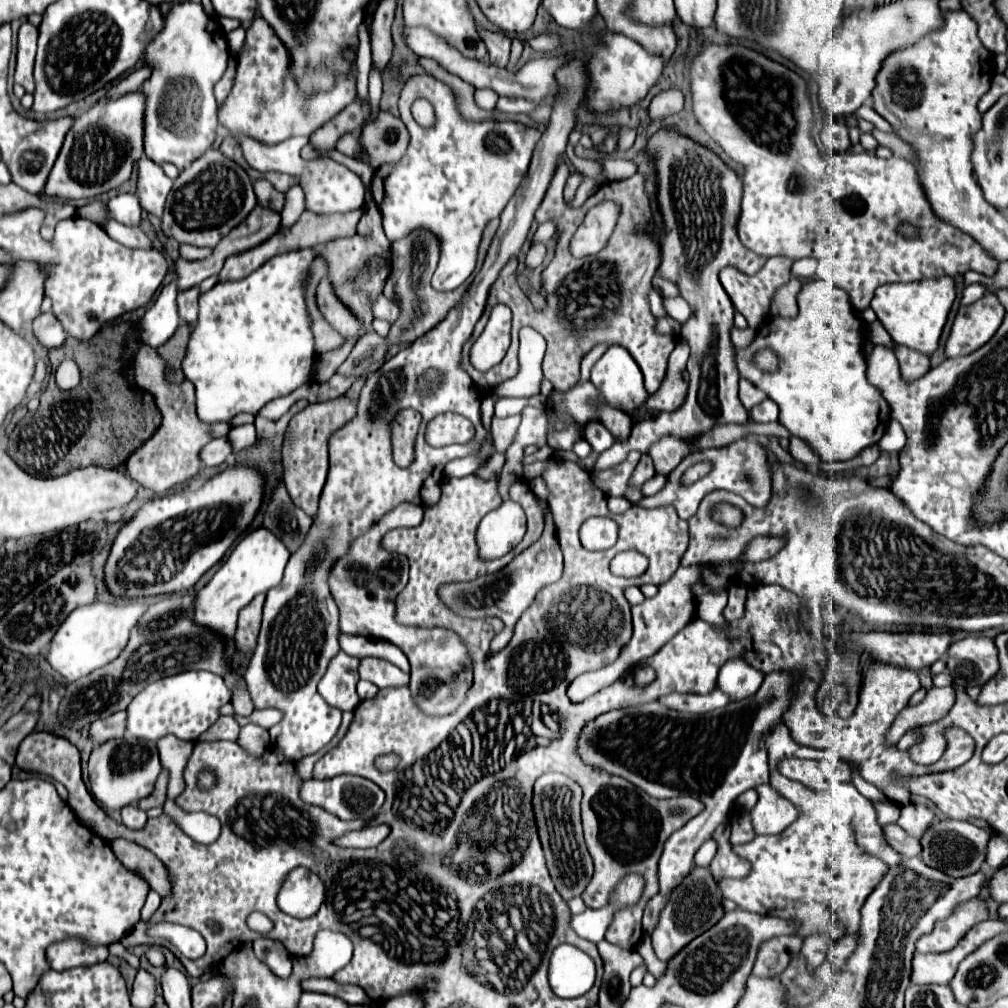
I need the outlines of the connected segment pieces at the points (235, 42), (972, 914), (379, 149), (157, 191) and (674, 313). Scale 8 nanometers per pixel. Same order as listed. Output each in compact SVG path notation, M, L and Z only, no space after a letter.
M238 27L238 29L230 31L226 37L228 37L228 45L230 45L232 55L238 55L238 53L242 51L242 47L244 47L244 39L246 39L246 31L244 31L244 27Z
M974 897L962 905L958 905L950 917L940 919L934 929L922 935L916 943L916 951L920 953L944 953L958 945L958 941L978 923L990 919L988 903L982 897Z
M380 111L358 135L358 143L362 147L362 157L358 157L358 161L368 163L374 169L384 163L398 163L406 153L408 141L410 135L402 119L388 111Z
M148 157L140 159L138 171L140 171L140 175L138 175L140 205L150 215L156 215L158 219L162 219L164 203L166 203L166 197L172 189L172 179L166 177L162 167L156 165L154 161L150 161Z
M674 297L674 299L664 299L664 307L668 309L668 315L672 319L676 319L678 323L686 323L688 317L692 315L692 309L688 305L686 299L682 297Z

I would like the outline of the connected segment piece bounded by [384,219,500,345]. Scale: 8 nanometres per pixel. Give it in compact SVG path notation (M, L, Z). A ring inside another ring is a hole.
M492 219L486 229L484 229L484 237L482 237L480 247L478 250L478 261L476 271L469 277L469 279L456 291L452 293L436 293L432 287L430 287L430 273L432 269L436 269L438 265L438 259L440 259L440 241L434 233L426 231L426 229L416 229L412 231L410 235L398 239L398 241L392 241L390 243L390 259L392 259L392 271L390 271L390 277L386 281L386 287L384 287L384 293L386 297L394 297L396 293L400 293L400 297L404 297L404 343L412 343L416 341L418 337L426 335L430 329L434 329L440 321L446 319L448 311L454 309L458 305L458 301L464 297L466 289L472 283L476 274L480 271L488 247L496 235L496 229L500 224L499 219Z

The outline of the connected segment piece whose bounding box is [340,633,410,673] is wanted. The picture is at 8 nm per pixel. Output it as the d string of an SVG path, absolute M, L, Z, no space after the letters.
M340 633L340 647L358 659L364 659L364 657L388 659L390 663L400 667L404 673L410 673L410 663L406 659L406 655L392 643L386 643L380 639L370 639L370 637L354 637L354 635Z

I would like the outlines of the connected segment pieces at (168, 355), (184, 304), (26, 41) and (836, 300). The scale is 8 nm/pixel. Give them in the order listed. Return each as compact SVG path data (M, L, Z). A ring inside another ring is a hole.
M182 323L180 329L176 329L176 333L160 347L162 357L168 361L168 379L170 381L176 381L176 383L182 383L184 381L184 373L182 373L180 363L184 359L188 337L190 337L192 329L194 329L194 325Z
M192 287L186 291L180 291L180 317L182 321L196 323L198 319L198 299L200 299L200 287Z
M28 21L22 23L18 31L16 71L14 81L20 83L26 93L34 93L34 57L36 57L36 43L38 43L38 29Z
M826 281L804 283L798 295L798 309L800 311L794 319L770 315L748 347L736 347L734 361L740 377L754 383L780 407L780 423L786 425L792 435L804 439L822 457L822 461L848 461L862 449L876 445L888 427L888 403L880 397L880 391L872 389L866 381L866 359L862 345L868 337L868 325L854 311L848 293ZM762 347L770 347L780 353L784 365L776 373L760 373L756 367L750 367L752 353Z

